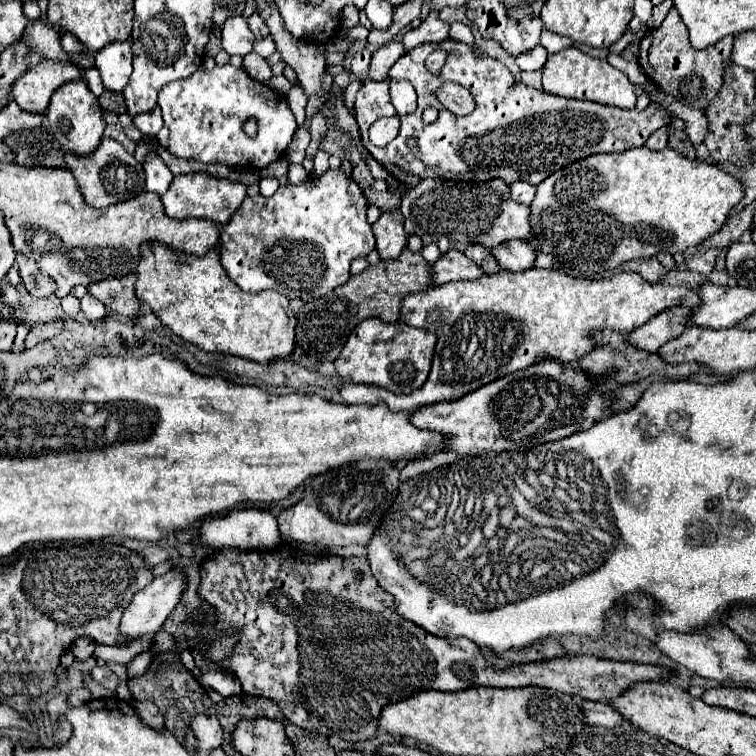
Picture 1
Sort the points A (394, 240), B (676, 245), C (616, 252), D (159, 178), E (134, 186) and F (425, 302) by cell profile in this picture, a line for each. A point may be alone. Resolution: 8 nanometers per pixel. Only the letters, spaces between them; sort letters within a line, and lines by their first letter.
A
B C
D
E
F

